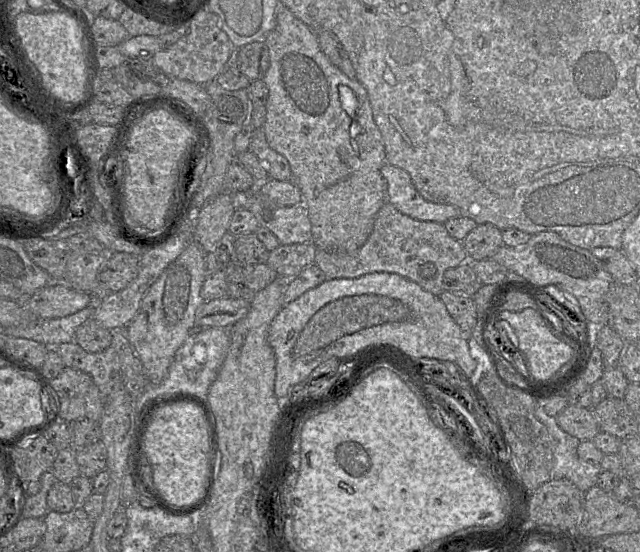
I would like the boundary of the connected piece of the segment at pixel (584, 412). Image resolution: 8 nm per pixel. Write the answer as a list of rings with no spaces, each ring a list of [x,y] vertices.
[[[567,405],[556,417],[559,427],[580,441],[593,440],[599,432],[592,408]]]

